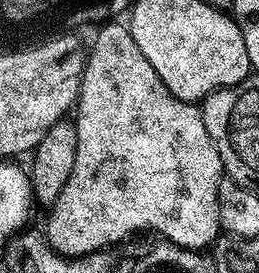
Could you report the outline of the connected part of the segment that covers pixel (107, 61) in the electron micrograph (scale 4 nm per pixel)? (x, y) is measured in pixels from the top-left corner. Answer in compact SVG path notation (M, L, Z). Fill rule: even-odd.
M106 21L97 39L87 50L81 91L77 93L75 125L77 147L75 168L63 192L48 207L49 219L43 233L54 250L66 256L93 254L96 250L116 247L116 242L150 230L162 234L164 241L184 250L205 252L222 233L219 220L219 184L223 177L221 157L203 124L200 109L194 103L177 98L151 68L147 56L139 52L128 25Z

